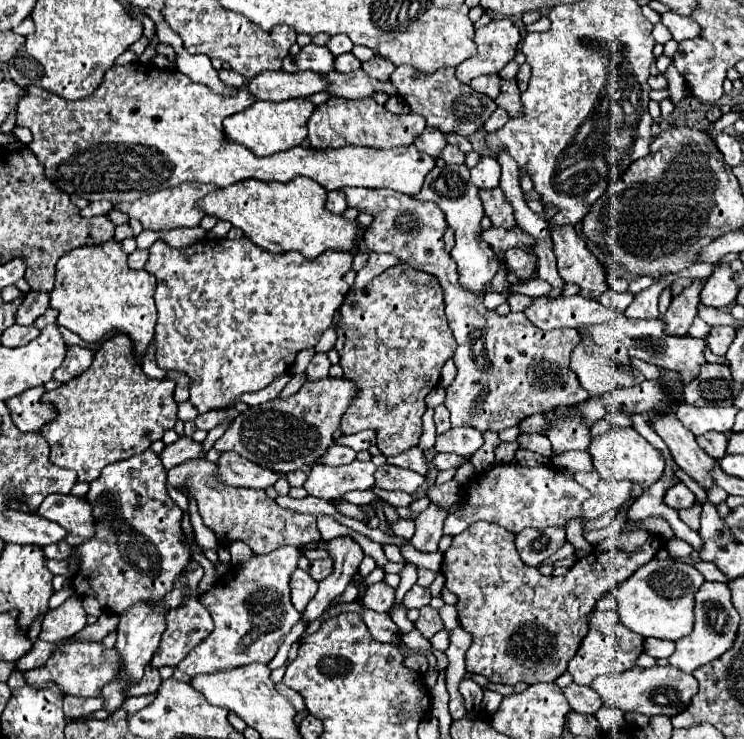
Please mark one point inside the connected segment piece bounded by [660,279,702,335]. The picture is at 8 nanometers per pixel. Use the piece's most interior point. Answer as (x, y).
(677, 320)

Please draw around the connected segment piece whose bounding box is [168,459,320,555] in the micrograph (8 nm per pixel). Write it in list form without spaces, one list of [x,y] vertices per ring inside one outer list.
[[[190,459],[172,467],[168,471],[168,483],[178,491],[186,489],[194,497],[204,525],[216,533],[220,545],[244,541],[256,555],[264,555],[284,545],[304,545],[320,539],[320,531],[312,515],[282,509],[262,489],[238,489],[222,483],[218,479],[218,465],[208,459]]]

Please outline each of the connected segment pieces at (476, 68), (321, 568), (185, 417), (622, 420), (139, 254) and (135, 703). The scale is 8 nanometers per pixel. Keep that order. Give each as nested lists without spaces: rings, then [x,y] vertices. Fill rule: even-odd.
[[[492,19],[486,27],[476,29],[474,39],[478,55],[456,67],[456,77],[462,83],[486,73],[500,73],[500,69],[514,59],[520,43],[520,31],[510,19]]]
[[[331,558],[315,560],[310,564],[309,574],[317,581],[325,579],[333,571],[333,561]]]
[[[184,401],[178,405],[178,417],[182,421],[194,421],[198,417],[198,411],[194,411],[194,407],[190,405],[190,401]]]
[[[622,412],[608,413],[606,417],[604,417],[606,421],[608,421],[613,427],[632,427],[632,422],[630,419],[630,415]]]
[[[136,249],[134,253],[128,255],[128,267],[130,267],[130,269],[144,269],[146,259],[148,259],[148,251]]]
[[[154,695],[131,696],[124,701],[122,709],[126,709],[128,713],[136,713],[140,709],[144,709],[148,703],[152,703]]]

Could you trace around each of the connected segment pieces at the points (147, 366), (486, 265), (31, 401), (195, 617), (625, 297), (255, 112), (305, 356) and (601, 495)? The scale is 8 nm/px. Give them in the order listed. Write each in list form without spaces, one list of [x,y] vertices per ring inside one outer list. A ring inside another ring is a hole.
[[[154,343],[150,345],[150,349],[146,351],[146,355],[142,359],[142,371],[148,377],[154,377],[154,379],[162,379],[166,375],[166,371],[164,369],[158,369],[158,365],[156,365],[156,359],[154,359]]]
[[[450,165],[434,167],[430,171],[430,175],[426,177],[426,181],[424,181],[420,193],[416,195],[416,199],[434,201],[444,211],[448,225],[456,231],[456,245],[454,245],[450,255],[458,265],[460,283],[470,293],[484,299],[494,275],[498,273],[500,261],[496,259],[494,251],[490,249],[490,245],[480,235],[482,233],[480,219],[484,217],[484,209],[482,209],[482,201],[478,197],[478,187],[470,181],[470,169],[466,165],[462,165],[462,167],[450,167]]]
[[[32,387],[6,401],[12,415],[12,423],[20,431],[38,431],[44,423],[54,419],[56,415],[54,407],[42,403],[40,401],[42,395],[44,395],[44,387]]]
[[[186,595],[180,607],[166,613],[166,631],[150,665],[156,669],[164,665],[176,667],[196,643],[210,635],[212,627],[212,617],[198,597]]]
[[[608,289],[608,291],[600,297],[600,303],[606,305],[606,307],[610,307],[610,309],[614,309],[616,313],[624,313],[626,307],[632,303],[632,299],[634,299],[634,295],[632,295],[630,291],[628,291],[628,293],[618,293],[618,291],[614,291],[614,289]]]
[[[288,99],[288,101],[256,101],[250,109],[234,113],[224,119],[224,135],[230,143],[238,143],[248,147],[252,153],[264,157],[270,153],[278,153],[290,147],[300,145],[306,139],[306,123],[314,111],[314,105],[308,99]]]
[[[304,349],[304,351],[300,351],[298,357],[296,357],[296,361],[294,361],[294,365],[290,367],[290,373],[294,375],[294,373],[302,373],[302,371],[306,371],[306,367],[308,367],[312,355],[314,355],[314,349]]]
[[[596,471],[576,473],[574,479],[592,493],[590,499],[582,505],[582,519],[584,521],[604,517],[608,511],[620,507],[632,489],[630,481],[604,481]]]

